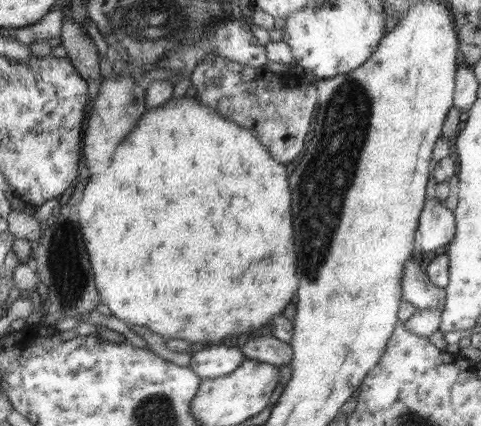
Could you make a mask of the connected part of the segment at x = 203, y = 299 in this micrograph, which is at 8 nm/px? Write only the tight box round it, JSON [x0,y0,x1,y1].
[78,97,297,344]

